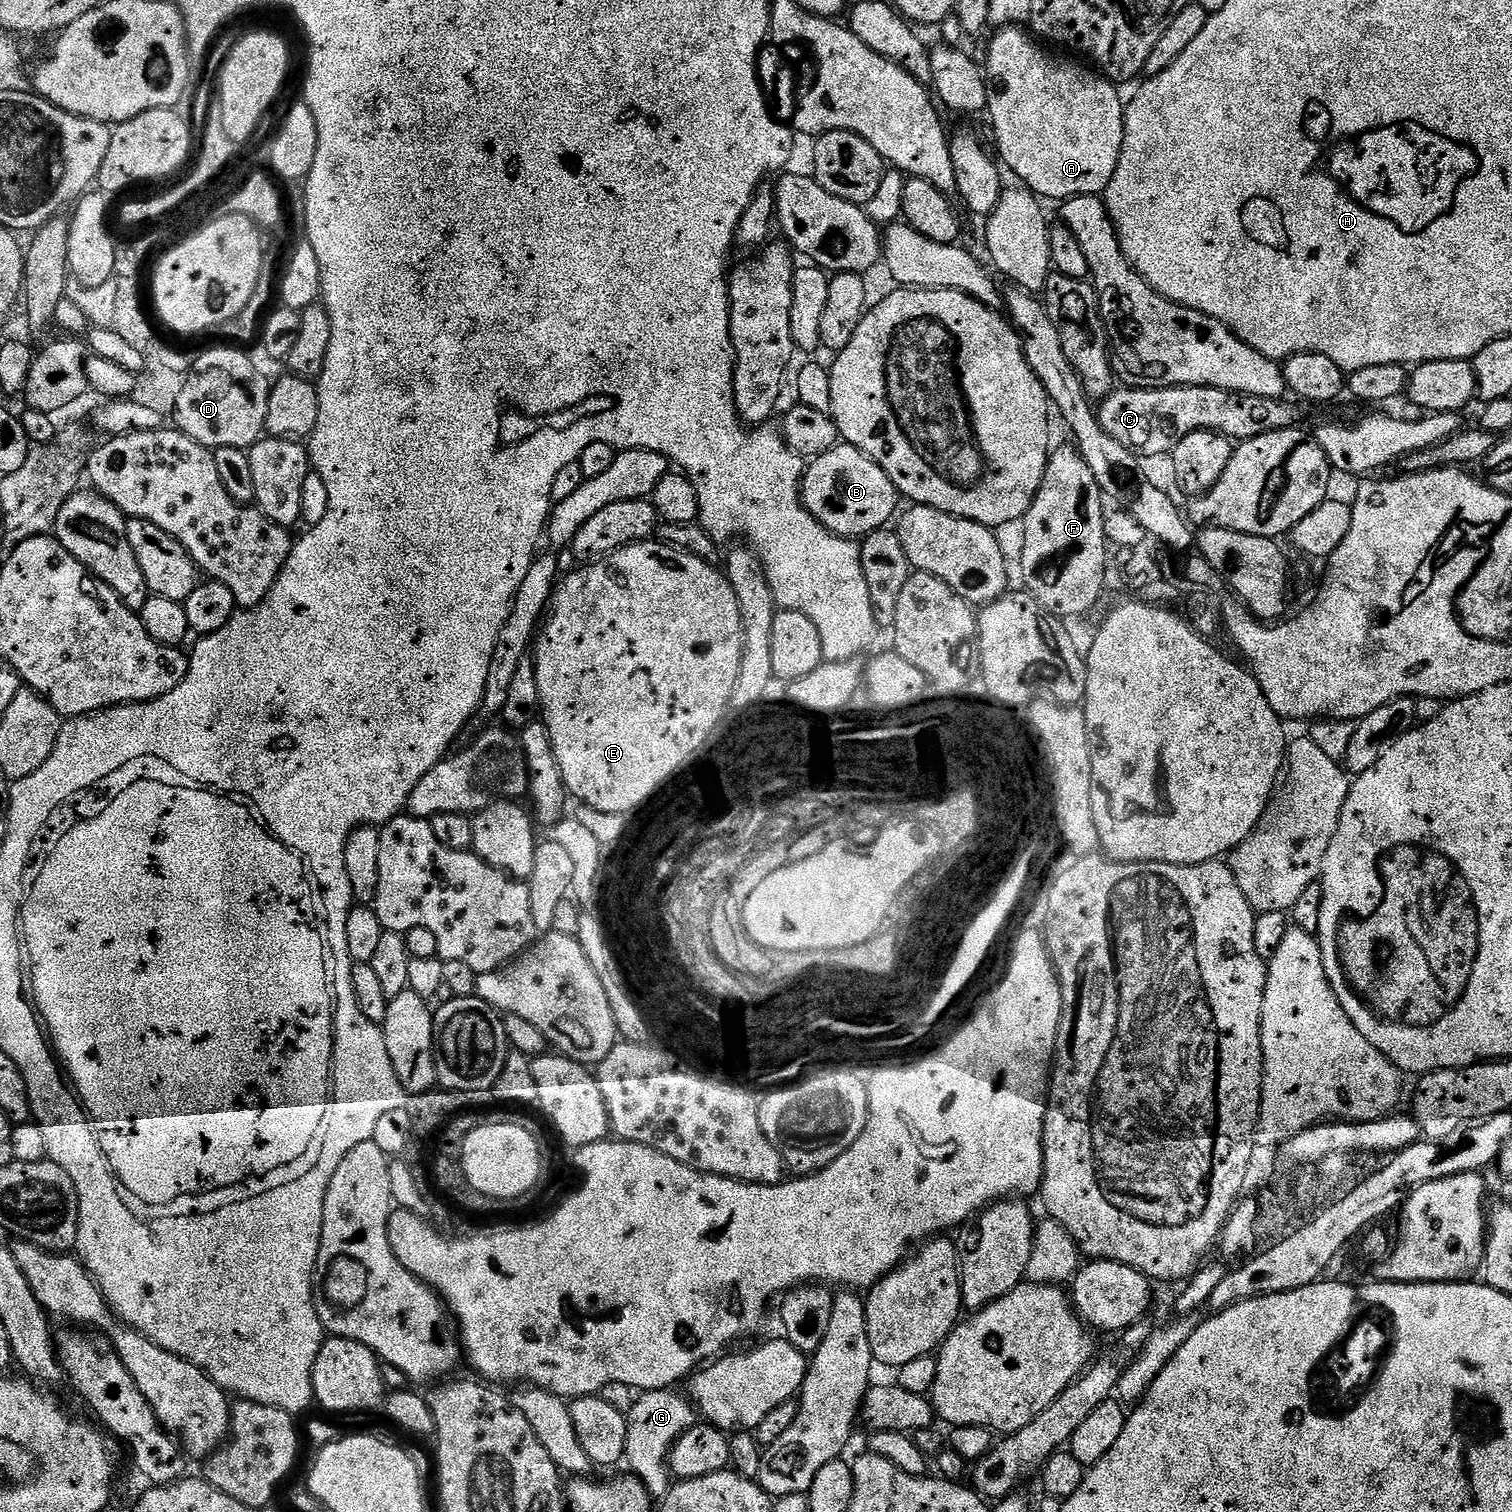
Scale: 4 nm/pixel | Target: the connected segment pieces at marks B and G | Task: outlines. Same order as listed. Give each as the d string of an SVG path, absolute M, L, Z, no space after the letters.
M843 442L807 465L800 498L808 513L822 522L822 526L849 538L863 538L877 532L889 523L892 515L897 515L898 493L894 482L865 452Z
M671 1389L643 1392L627 1415L625 1461L631 1473L640 1479L649 1495L661 1500L672 1485L669 1468L669 1454L673 1443L698 1422L698 1414L693 1403Z

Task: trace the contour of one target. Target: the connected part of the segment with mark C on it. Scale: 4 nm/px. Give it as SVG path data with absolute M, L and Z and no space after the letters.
M1143 386L1117 387L1105 400L1099 401L1098 415L1102 430L1114 438L1114 442L1124 444L1141 457L1167 457L1184 438L1195 432L1216 432L1233 442L1243 442L1270 434L1278 430L1297 427L1303 418L1305 409L1299 403L1287 404L1287 399L1254 398L1237 392L1227 392L1206 386L1174 386L1173 388L1146 388Z

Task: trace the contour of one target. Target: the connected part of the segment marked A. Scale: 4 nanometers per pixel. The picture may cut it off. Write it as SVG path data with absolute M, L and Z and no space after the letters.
M1004 26L997 32L1000 33L988 44L986 116L992 119L992 128L996 131L995 151L998 156L1000 151L1003 167L1007 171L1009 168L1023 187L1045 201L1063 202L1075 196L1100 196L1110 186L1110 178L1114 178L1122 154L1126 104L1123 99L1120 101L1120 92L1116 89L1119 87L1083 63L1075 64L1072 60L1051 56L1047 52L1049 49L1033 39L1023 27Z

